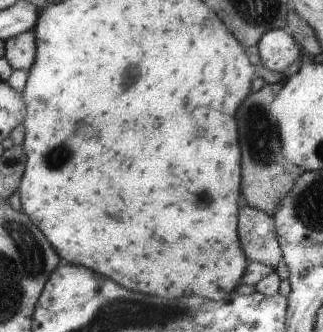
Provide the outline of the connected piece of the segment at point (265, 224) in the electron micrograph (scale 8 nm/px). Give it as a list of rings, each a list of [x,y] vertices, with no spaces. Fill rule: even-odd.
[[[244,203],[239,221],[241,243],[249,261],[276,269],[285,257],[273,215]]]

